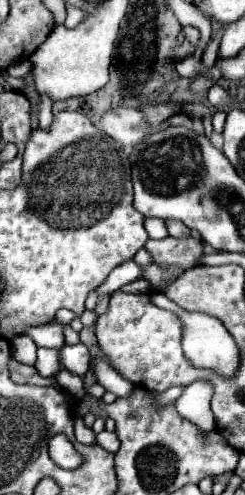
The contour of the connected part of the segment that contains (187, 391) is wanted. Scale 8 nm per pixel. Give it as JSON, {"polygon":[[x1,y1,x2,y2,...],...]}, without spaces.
{"polygon":[[194,381,184,387,184,393,176,399,178,413,198,425,200,429,208,431,214,429,214,413,210,409,210,399,212,399,214,389,206,381]]}

